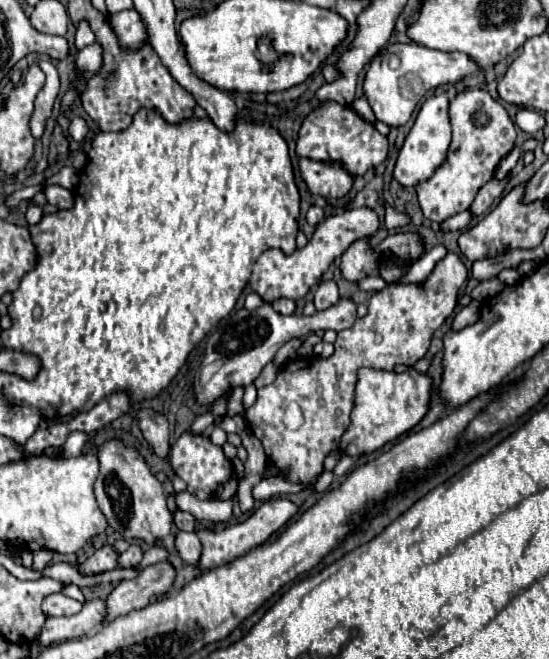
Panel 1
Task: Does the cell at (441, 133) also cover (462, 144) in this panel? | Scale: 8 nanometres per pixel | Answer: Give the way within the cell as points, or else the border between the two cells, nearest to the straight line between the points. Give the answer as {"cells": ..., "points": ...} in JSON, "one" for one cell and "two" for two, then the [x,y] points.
{"cells":"two","points":[[414,187],[417,187],[417,184],[433,176],[437,168],[446,160],[449,146],[452,142],[452,126],[448,111],[450,98]]}

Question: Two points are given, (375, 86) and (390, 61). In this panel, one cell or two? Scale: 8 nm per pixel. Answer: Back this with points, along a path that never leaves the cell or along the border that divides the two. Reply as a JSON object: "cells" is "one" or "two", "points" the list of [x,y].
{"cells":"one","points":[[374,83],[382,77],[384,65]]}

